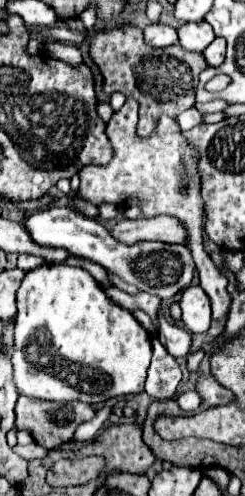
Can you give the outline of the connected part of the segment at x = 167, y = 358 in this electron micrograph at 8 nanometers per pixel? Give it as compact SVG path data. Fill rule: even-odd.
M153 338L153 360L145 382L145 392L157 400L173 398L181 379L182 372L176 359L163 348L157 338Z

